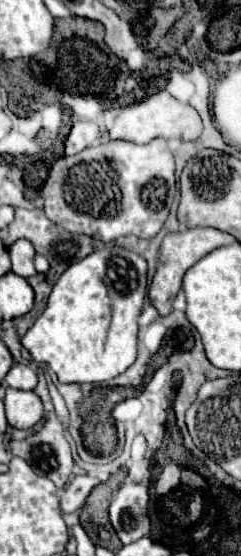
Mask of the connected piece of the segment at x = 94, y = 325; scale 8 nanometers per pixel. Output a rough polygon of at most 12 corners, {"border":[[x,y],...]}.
{"border":[[91,252],[23,336],[59,382],[105,382],[137,358],[147,260]]}

